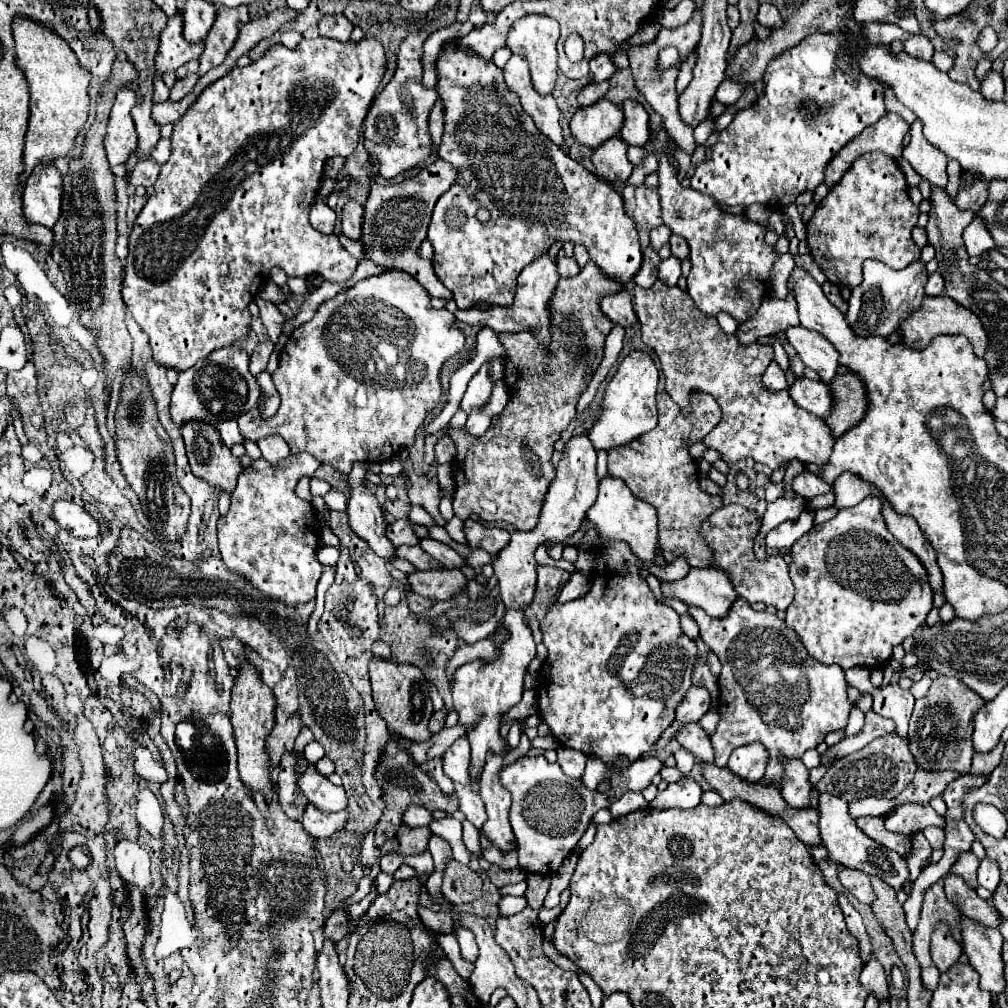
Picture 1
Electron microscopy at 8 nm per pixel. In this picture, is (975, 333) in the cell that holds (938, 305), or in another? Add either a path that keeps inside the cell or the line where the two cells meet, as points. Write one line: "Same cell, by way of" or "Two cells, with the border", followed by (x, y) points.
Same cell, by way of (954, 318)

